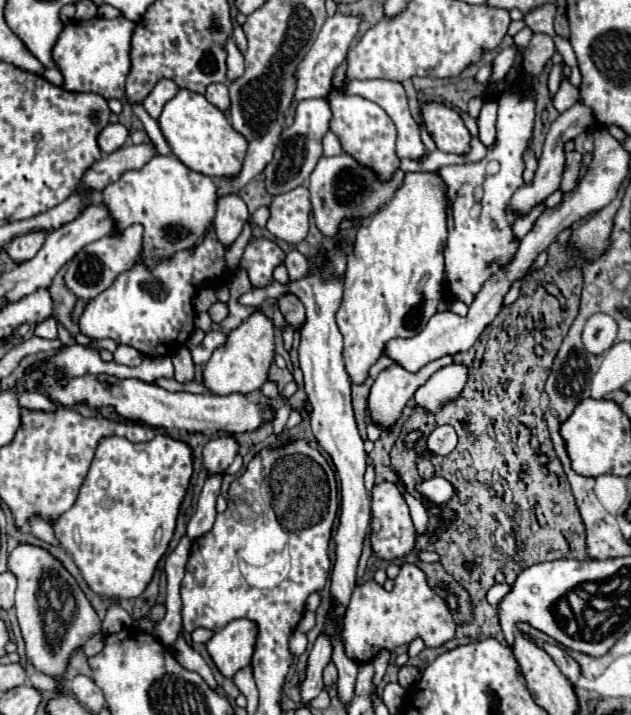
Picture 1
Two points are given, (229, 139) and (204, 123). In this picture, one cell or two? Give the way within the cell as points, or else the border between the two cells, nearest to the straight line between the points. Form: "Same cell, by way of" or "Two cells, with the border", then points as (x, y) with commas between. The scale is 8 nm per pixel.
Same cell, by way of (211, 129)

